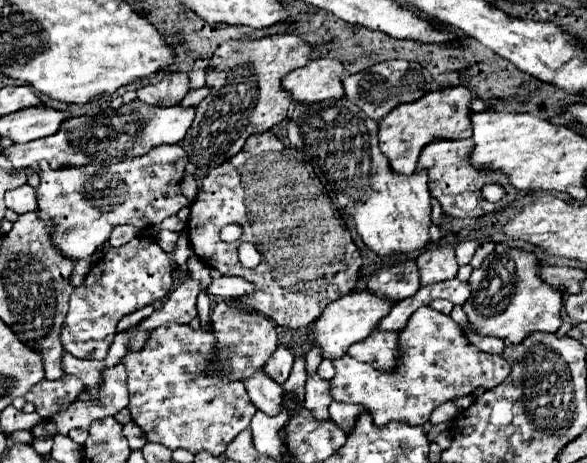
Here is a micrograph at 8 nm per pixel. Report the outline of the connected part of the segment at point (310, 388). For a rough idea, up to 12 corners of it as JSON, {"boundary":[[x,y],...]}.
{"boundary":[[318,374],[306,378],[304,404],[326,420],[332,402],[330,380]]}

